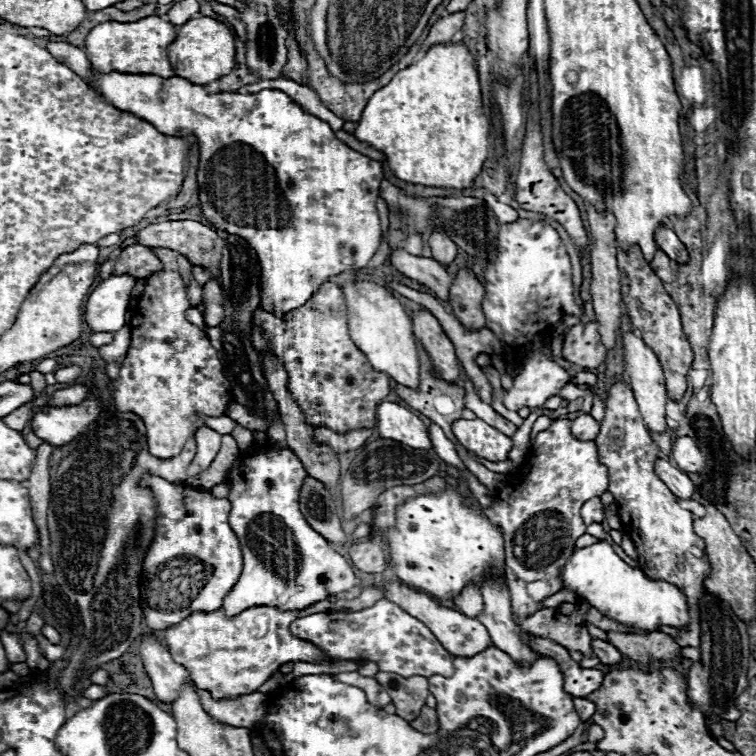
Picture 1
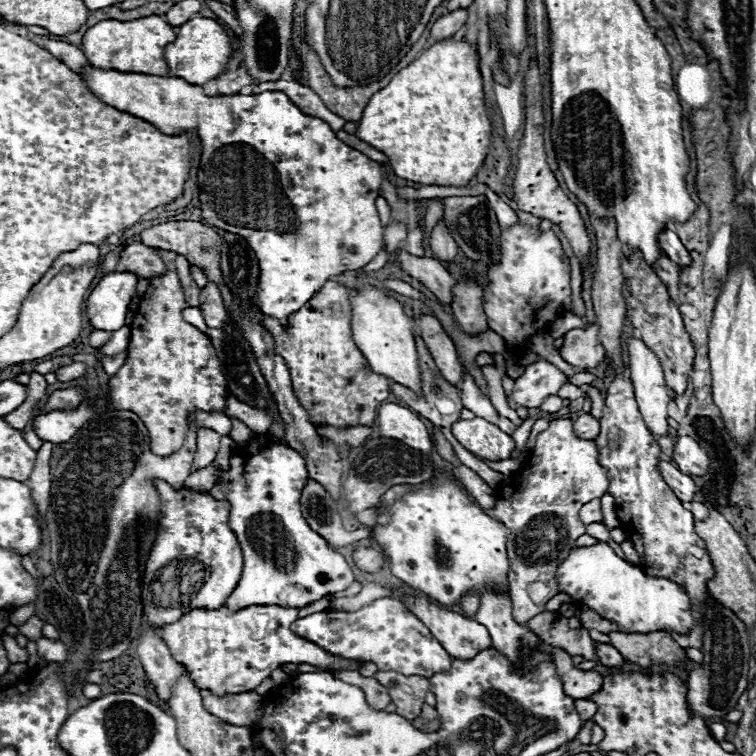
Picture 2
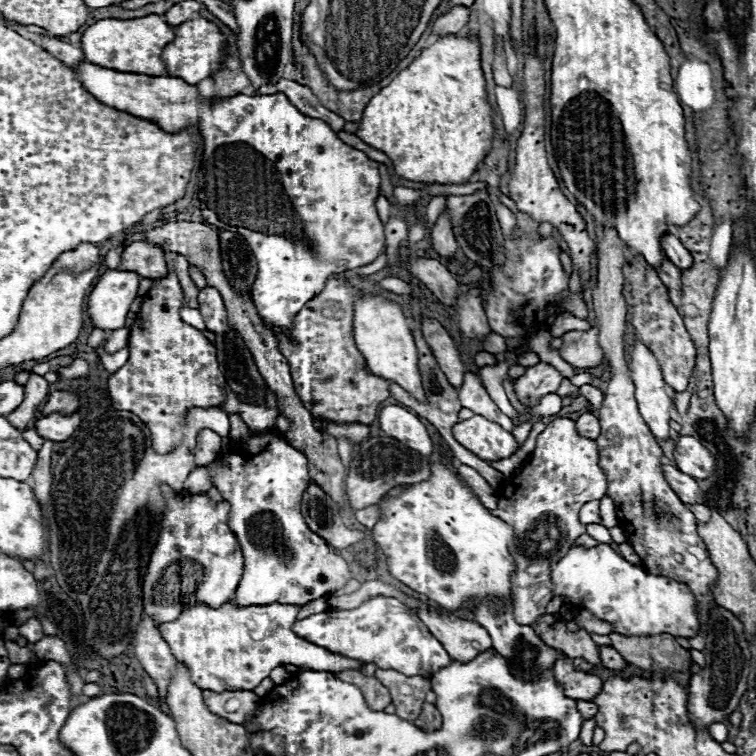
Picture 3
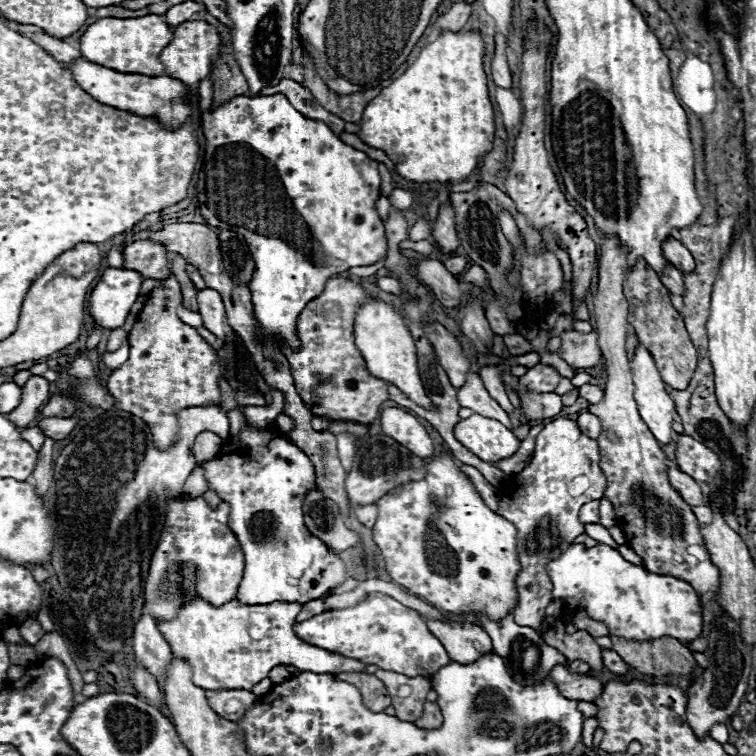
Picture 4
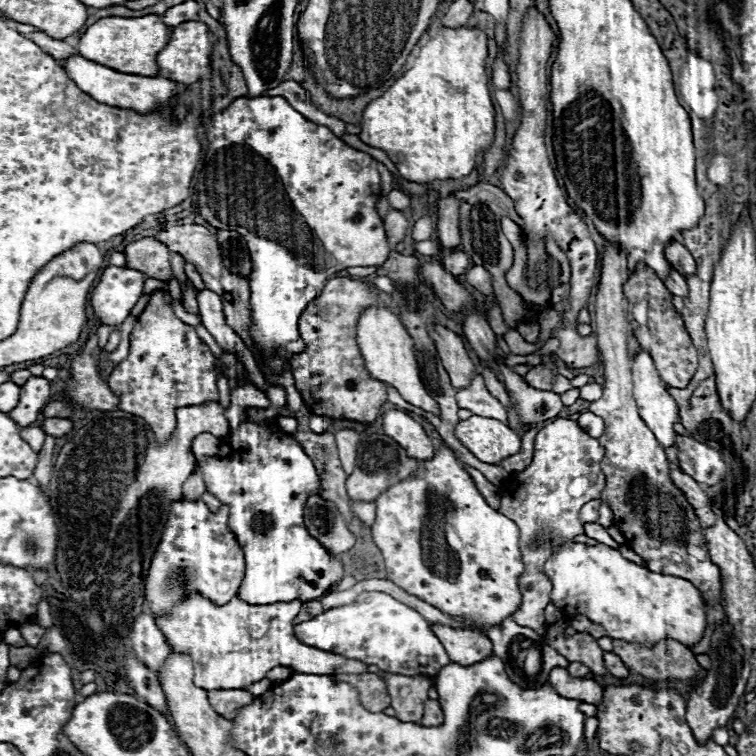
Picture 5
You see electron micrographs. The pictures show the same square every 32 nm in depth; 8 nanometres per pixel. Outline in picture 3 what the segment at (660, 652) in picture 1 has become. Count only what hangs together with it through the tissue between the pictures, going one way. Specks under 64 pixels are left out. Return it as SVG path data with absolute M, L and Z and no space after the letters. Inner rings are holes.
M610 634L612 646L622 654L628 664L638 666L646 672L688 672L692 658L686 648L682 648L674 636L656 634L656 636L624 636Z

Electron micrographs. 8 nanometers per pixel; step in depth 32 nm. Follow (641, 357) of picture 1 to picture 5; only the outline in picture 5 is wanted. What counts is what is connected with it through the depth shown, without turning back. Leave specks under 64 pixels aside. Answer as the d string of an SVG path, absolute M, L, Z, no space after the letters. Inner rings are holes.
M638 350L634 362L632 362L632 380L634 380L634 400L638 404L640 416L646 422L646 426L654 432L656 440L668 448L674 444L674 422L678 422L678 406L674 402L674 398L668 394L666 384L662 382L662 378L656 372L654 360L650 358L650 354L646 350Z

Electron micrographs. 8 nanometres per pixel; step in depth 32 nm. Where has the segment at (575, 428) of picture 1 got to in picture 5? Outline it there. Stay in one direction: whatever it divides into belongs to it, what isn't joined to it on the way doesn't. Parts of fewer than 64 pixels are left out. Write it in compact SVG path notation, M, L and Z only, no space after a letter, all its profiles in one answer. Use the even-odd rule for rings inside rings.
M582 412L580 418L578 418L578 424L592 438L600 438L602 432L604 432L604 422L592 412Z

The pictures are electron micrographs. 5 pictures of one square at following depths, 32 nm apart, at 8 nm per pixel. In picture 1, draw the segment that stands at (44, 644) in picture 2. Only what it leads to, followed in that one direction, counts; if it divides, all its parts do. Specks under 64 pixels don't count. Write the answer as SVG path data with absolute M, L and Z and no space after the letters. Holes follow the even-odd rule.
M38 634L36 640L38 640L38 644L40 644L40 652L42 652L44 658L48 658L48 660L60 660L60 658L62 658L64 648L62 648L60 644L50 644L42 634Z

